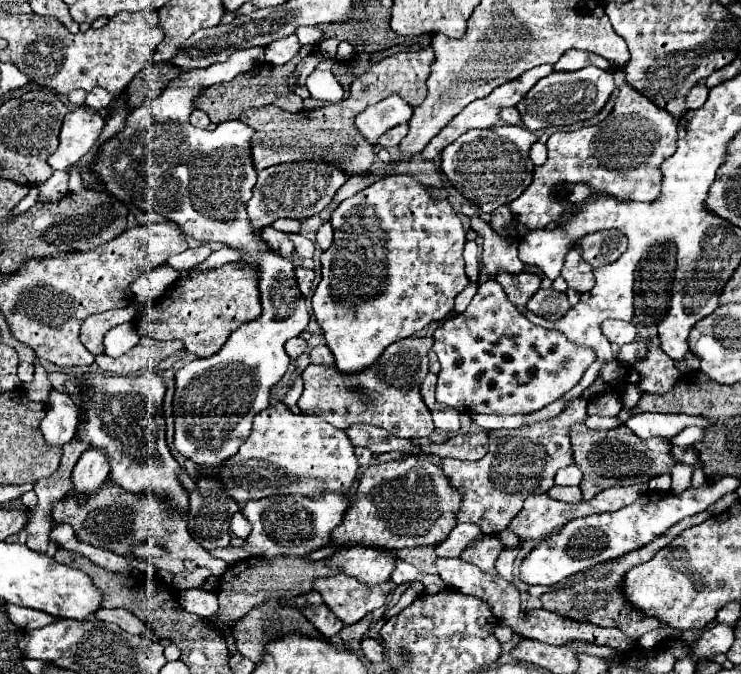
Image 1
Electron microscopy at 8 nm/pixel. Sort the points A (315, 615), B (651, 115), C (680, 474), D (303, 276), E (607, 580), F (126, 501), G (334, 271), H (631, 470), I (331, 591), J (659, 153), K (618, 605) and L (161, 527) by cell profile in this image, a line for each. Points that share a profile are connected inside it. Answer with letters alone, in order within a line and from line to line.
A
B J
C
D
E K
F L
G
H
I

